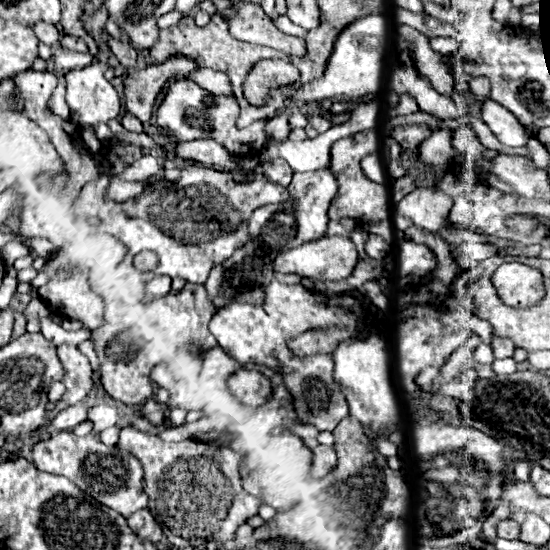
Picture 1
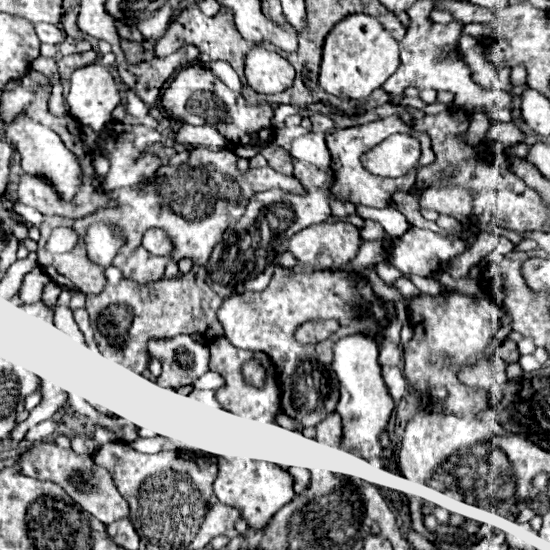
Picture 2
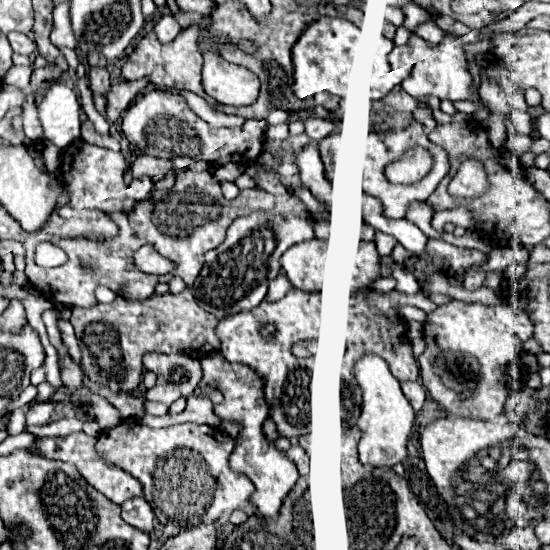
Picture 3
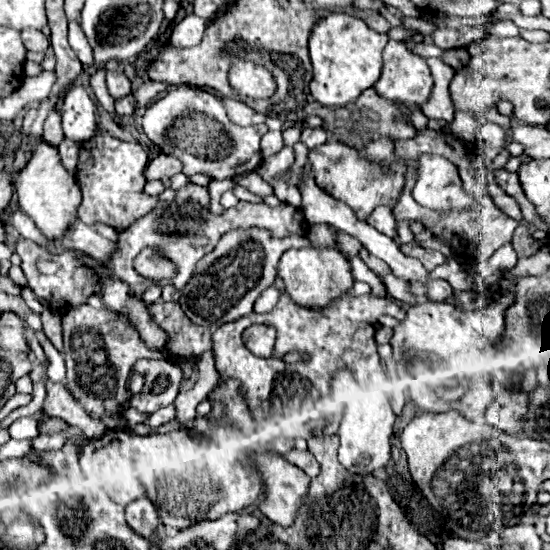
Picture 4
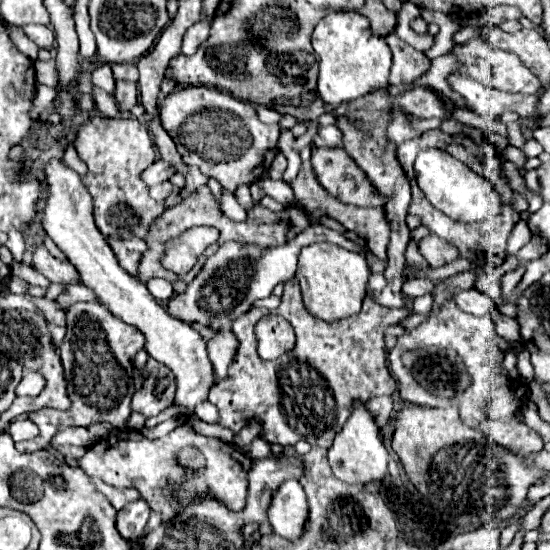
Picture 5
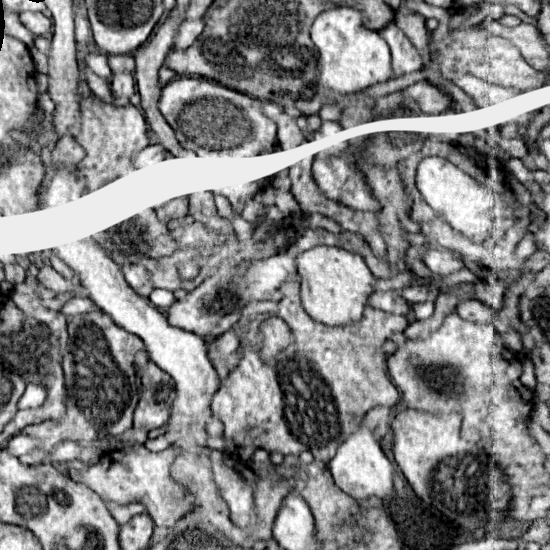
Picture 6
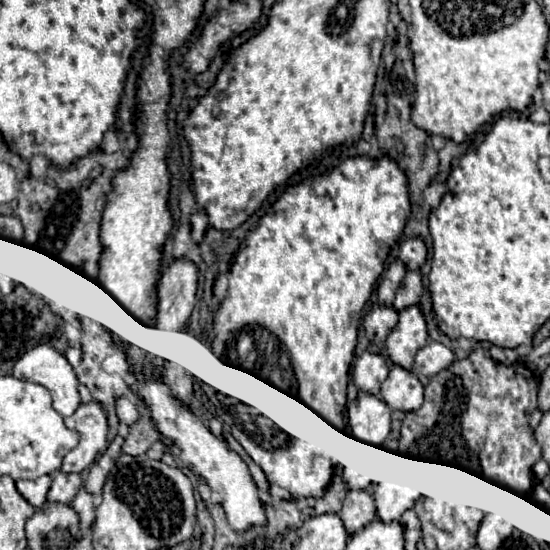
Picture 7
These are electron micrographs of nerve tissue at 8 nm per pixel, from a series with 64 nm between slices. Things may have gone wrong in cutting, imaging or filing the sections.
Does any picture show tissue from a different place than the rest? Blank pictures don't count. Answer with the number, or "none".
7

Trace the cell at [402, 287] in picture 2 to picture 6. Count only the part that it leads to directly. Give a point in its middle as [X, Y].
[338, 374]

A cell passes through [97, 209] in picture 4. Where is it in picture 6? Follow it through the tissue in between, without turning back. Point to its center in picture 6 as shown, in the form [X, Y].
[124, 227]

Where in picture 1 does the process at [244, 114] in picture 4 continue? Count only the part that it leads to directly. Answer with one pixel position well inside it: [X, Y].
[218, 82]

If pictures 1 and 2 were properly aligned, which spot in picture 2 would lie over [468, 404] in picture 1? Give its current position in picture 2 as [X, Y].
[495, 400]

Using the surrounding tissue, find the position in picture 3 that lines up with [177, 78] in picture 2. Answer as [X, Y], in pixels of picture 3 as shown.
[137, 102]

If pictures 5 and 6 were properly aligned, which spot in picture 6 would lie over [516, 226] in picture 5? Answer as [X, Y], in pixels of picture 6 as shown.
[520, 240]

